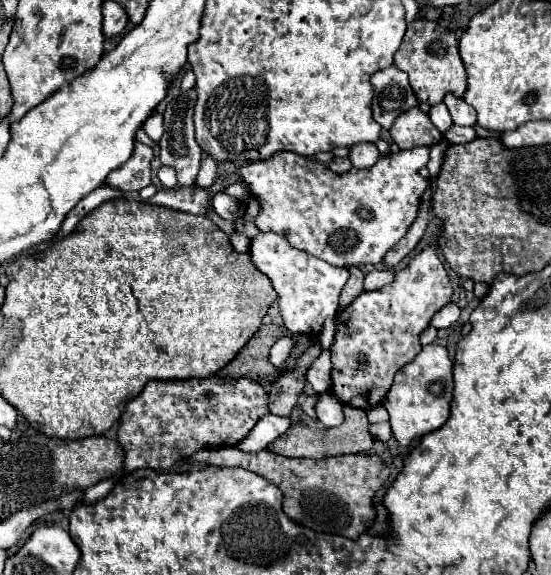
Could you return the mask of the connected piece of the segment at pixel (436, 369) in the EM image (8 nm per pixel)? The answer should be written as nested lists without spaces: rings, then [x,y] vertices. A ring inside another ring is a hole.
[[[439,344],[423,346],[423,350],[417,354],[417,358],[413,358],[401,370],[397,370],[393,386],[391,386],[383,406],[387,408],[387,412],[391,416],[389,422],[393,428],[393,436],[397,438],[397,442],[401,446],[409,446],[411,440],[421,438],[423,434],[441,428],[443,422],[449,418],[449,404],[453,398],[451,396],[451,392],[453,392],[451,370],[453,370],[453,362],[447,356],[447,348],[443,348]],[[433,384],[441,386],[439,394],[435,394],[431,390]]]

